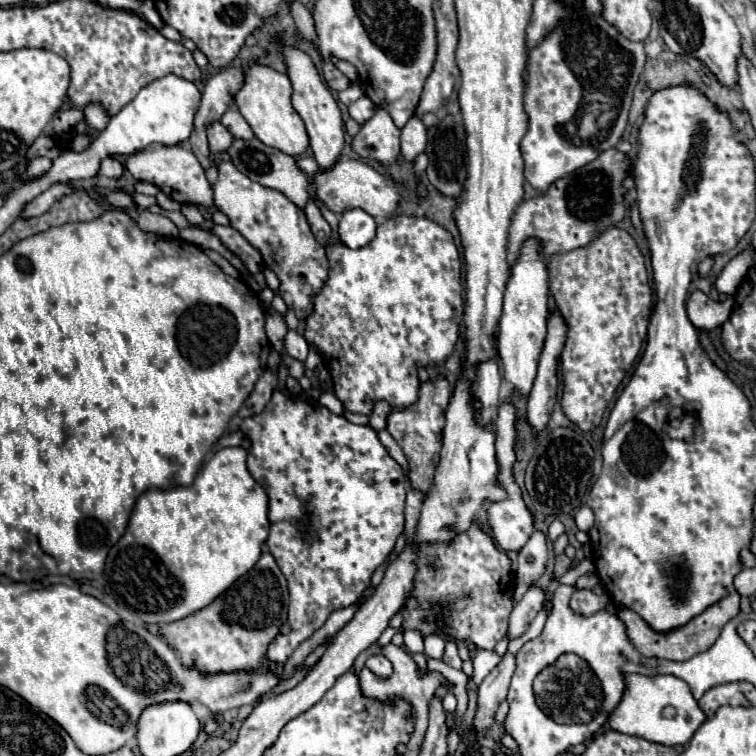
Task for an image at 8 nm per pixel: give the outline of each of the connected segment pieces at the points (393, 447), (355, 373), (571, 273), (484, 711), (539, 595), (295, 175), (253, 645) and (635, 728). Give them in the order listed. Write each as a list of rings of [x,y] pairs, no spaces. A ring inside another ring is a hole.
[[[386,429],[380,430],[378,435],[381,443],[384,445],[389,455],[391,455],[391,457],[395,459],[395,461],[397,461],[399,465],[401,465],[405,473],[405,478],[409,480],[408,463],[401,447],[399,447],[397,442],[393,439],[393,437],[389,434],[389,432]]]
[[[395,215],[385,221],[385,231],[377,231],[377,237],[365,245],[363,249],[349,249],[341,243],[335,247],[327,245],[327,259],[329,259],[329,277],[323,285],[323,289],[315,295],[313,299],[313,313],[307,317],[307,329],[305,329],[305,339],[307,343],[315,345],[323,359],[327,361],[331,369],[331,377],[335,383],[335,395],[343,401],[347,411],[353,413],[365,413],[369,415],[373,409],[373,401],[385,399],[391,407],[405,409],[411,403],[417,401],[417,389],[419,389],[419,377],[417,377],[417,365],[427,365],[427,363],[439,363],[447,359],[455,347],[457,341],[457,331],[459,323],[463,321],[463,285],[461,285],[461,259],[459,251],[455,247],[453,235],[443,229],[441,225],[429,221],[429,219],[417,219],[417,217],[407,217],[407,215]]]
[[[617,227],[601,231],[585,247],[553,255],[549,275],[551,295],[569,327],[561,353],[561,407],[579,429],[593,431],[647,337],[653,305],[649,275],[635,241]]]
[[[505,653],[501,663],[483,679],[477,697],[477,713],[473,719],[473,729],[477,731],[475,737],[485,737],[487,729],[493,725],[495,711],[499,703],[505,701],[507,697],[513,671],[515,671],[515,655]]]
[[[533,585],[523,595],[523,599],[519,603],[515,603],[515,607],[511,611],[511,617],[509,617],[509,633],[507,633],[509,641],[521,637],[529,629],[531,621],[535,619],[535,615],[543,607],[543,599],[545,599],[545,591],[539,589],[537,585]]]
[[[233,139],[231,147],[227,149],[227,155],[229,155],[231,163],[233,163],[243,175],[247,175],[251,181],[283,193],[283,195],[285,195],[291,203],[295,203],[299,209],[305,209],[305,203],[309,201],[307,175],[295,165],[295,159],[293,159],[291,155],[281,153],[279,149],[267,147],[267,145],[263,145],[259,139],[251,139],[251,141]]]
[[[263,551],[257,565],[237,579],[221,597],[205,609],[189,617],[161,625],[165,641],[179,653],[185,665],[195,665],[199,671],[239,671],[255,669],[267,653],[269,641],[279,633],[279,625],[287,621],[287,581],[269,551]]]
[[[627,675],[627,689],[623,693],[621,703],[609,717],[609,725],[615,731],[643,737],[647,741],[655,741],[661,745],[685,745],[691,735],[705,721],[705,713],[699,709],[693,699],[689,685],[673,675]]]

